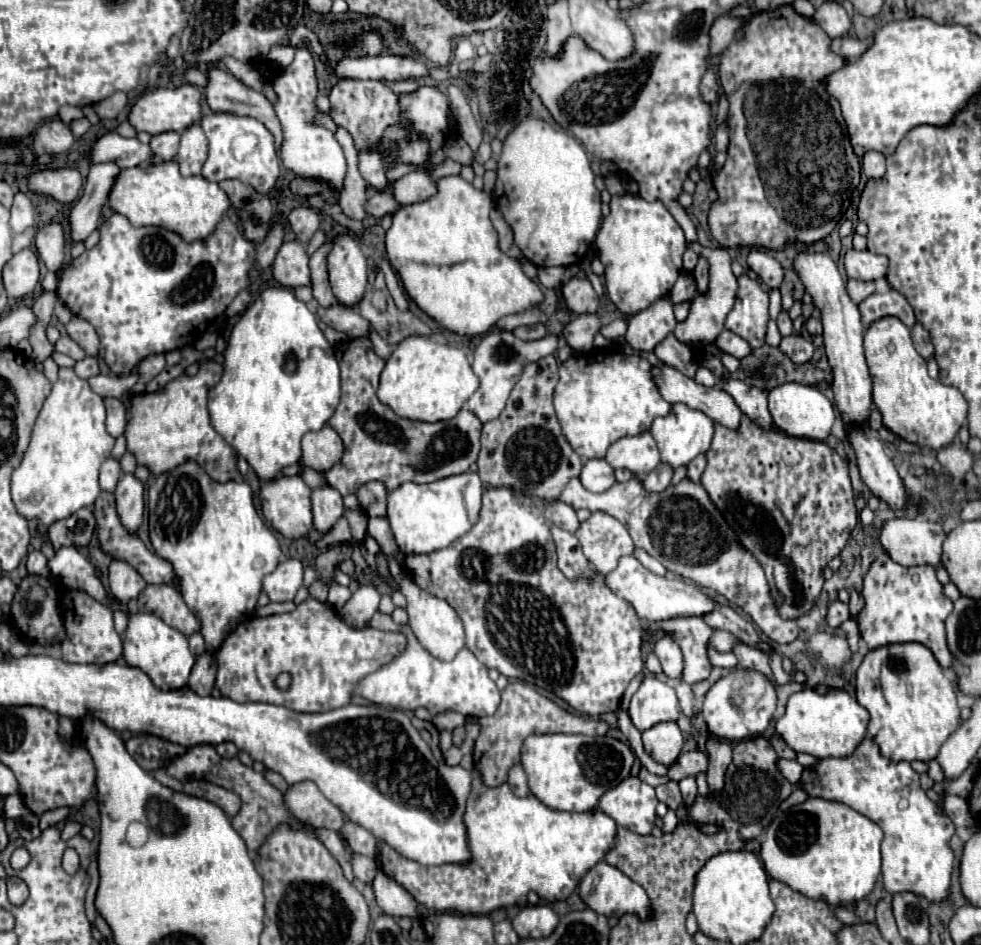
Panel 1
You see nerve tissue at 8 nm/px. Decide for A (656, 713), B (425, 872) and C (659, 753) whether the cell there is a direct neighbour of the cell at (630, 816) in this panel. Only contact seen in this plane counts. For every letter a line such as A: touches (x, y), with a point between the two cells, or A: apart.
A: apart
B: touches (608, 815)
C: apart

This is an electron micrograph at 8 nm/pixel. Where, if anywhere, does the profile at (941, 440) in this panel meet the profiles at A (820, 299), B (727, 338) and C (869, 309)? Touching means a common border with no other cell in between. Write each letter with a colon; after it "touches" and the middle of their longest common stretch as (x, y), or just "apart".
A: touches (867, 365)
B: apart
C: touches (894, 317)

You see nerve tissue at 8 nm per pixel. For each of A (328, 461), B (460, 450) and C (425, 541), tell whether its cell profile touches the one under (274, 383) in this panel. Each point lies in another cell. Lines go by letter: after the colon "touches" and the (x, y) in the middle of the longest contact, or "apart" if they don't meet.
A: touches (304, 434)
B: touches (339, 382)
C: apart

